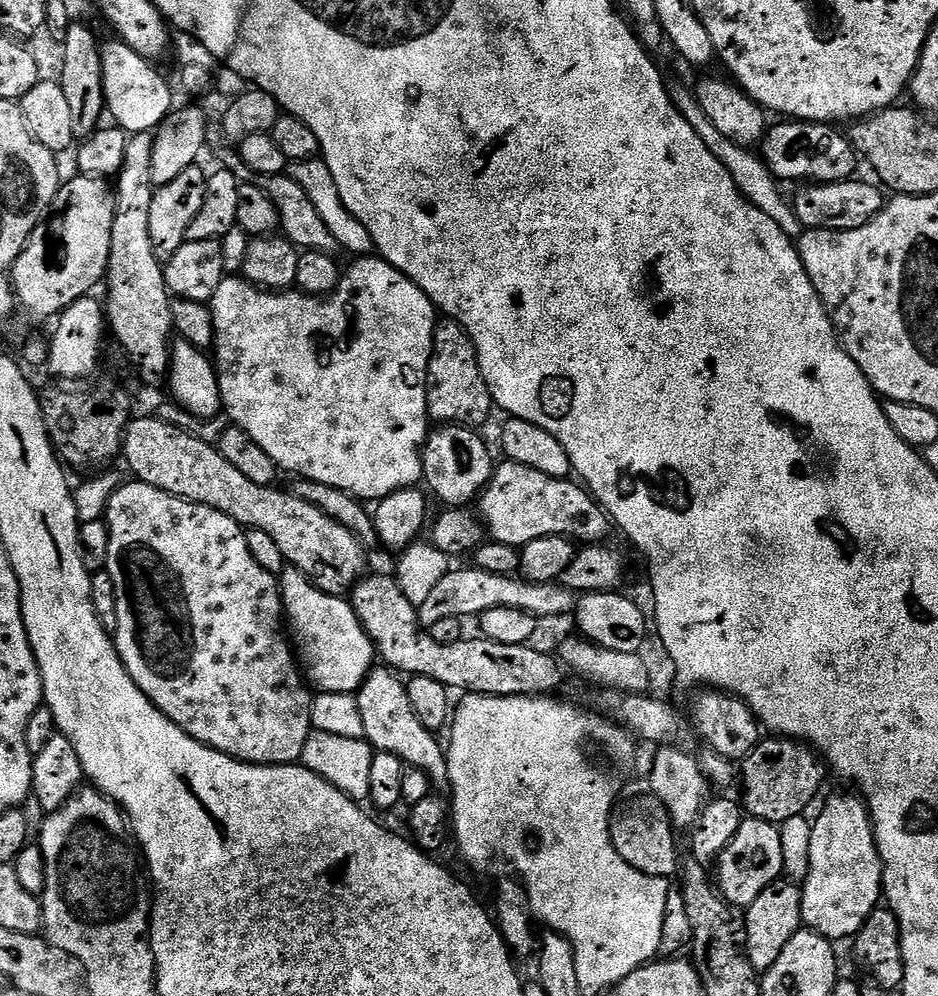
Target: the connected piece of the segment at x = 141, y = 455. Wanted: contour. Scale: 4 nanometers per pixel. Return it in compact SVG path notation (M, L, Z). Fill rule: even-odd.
M155 415L144 416L141 420L129 419L124 429L122 460L128 463L127 471L129 473L132 471L136 475L133 477L141 484L149 484L158 490L195 504L222 510L222 514L234 518L245 529L266 530L266 534L270 534L270 538L274 538L274 543L282 549L285 561L291 567L298 569L316 588L321 588L323 592L328 592L331 596L344 596L351 593L357 580L365 575L365 545L353 532L346 530L346 526L334 522L334 518L322 514L322 510L318 510L316 506L310 506L310 502L306 502L301 496L291 491L279 492L279 487L276 486L271 488L254 486L250 478L234 470L234 466L230 466L230 462L226 462L226 458L218 454L215 446L202 442L185 432L179 432L174 426L162 422Z

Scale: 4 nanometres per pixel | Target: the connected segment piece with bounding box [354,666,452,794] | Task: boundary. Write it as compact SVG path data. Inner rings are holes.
M387 666L373 667L364 685L355 693L354 707L362 713L364 740L378 752L394 754L410 768L422 770L437 793L444 794L452 786L452 770L445 745L439 744L437 733L426 730L418 722L418 714L410 707L405 681Z

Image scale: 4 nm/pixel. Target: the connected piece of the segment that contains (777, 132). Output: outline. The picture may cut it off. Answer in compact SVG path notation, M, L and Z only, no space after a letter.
M785 119L776 122L769 127L768 133L764 135L763 143L759 145L758 152L762 157L764 165L772 171L777 181L804 180L800 182L815 182L818 184L833 184L836 180L846 180L853 175L858 161L857 149L852 147L851 140L839 127L830 124L815 124L813 120Z

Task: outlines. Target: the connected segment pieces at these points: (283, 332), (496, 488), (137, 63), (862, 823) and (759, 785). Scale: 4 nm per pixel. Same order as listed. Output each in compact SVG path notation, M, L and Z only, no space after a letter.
M364 254L359 258L353 259L349 268L343 269L340 281L337 283L336 289L329 292L327 296L321 298L318 296L309 296L307 292L299 290L261 290L249 280L241 278L236 274L225 275L224 281L218 286L218 290L214 290L210 301L212 310L212 322L214 324L214 367L216 377L218 378L218 386L220 387L220 403L222 405L223 415L227 416L229 421L235 427L246 430L246 434L250 434L250 438L254 438L254 442L258 442L258 446L262 446L262 450L266 450L266 454L270 454L270 458L274 458L277 469L293 472L293 477L303 478L305 480L313 480L316 484L322 486L334 486L338 490L342 490L347 496L354 496L361 502L379 502L382 498L386 498L390 494L394 494L403 488L415 488L423 481L424 478L424 441L428 439L430 431L430 417L428 414L428 363L430 362L430 354L432 353L432 343L434 342L434 330L436 329L436 321L438 313L436 307L430 302L430 298L424 291L418 287L410 278L406 278L406 274L402 274L394 266L390 266L390 262L386 262L378 254Z
M513 460L495 465L490 482L478 497L479 504L479 519L486 525L487 535L518 550L547 536L566 536L584 544L599 544L609 539L608 513L587 488L571 479L555 480L538 474L538 470L530 470L530 466L515 464Z
M119 38L104 40L100 45L102 58L102 90L104 106L109 117L113 116L115 127L125 132L152 132L160 127L174 107L172 88L164 81L162 73L153 61L142 58Z
M859 795L832 796L812 820L810 870L802 881L802 924L833 942L855 937L881 903L884 867L872 829L872 815Z
M764 738L760 744L742 761L742 788L744 784L744 800L742 808L751 819L764 820L767 824L785 824L790 818L805 815L812 803L817 803L816 795L824 784L826 765L819 752L807 743L787 738Z

